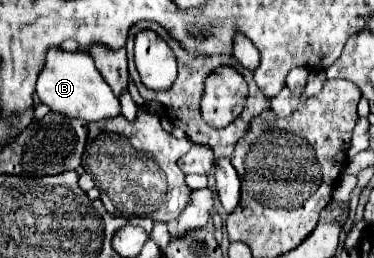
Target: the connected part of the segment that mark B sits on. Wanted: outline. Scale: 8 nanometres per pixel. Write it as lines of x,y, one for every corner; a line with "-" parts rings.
49,48
35,90
43,104
47,104
53,112
69,118
81,118
93,122
119,114
119,98
113,94
113,90
97,70
93,58
85,50
67,52
61,48

